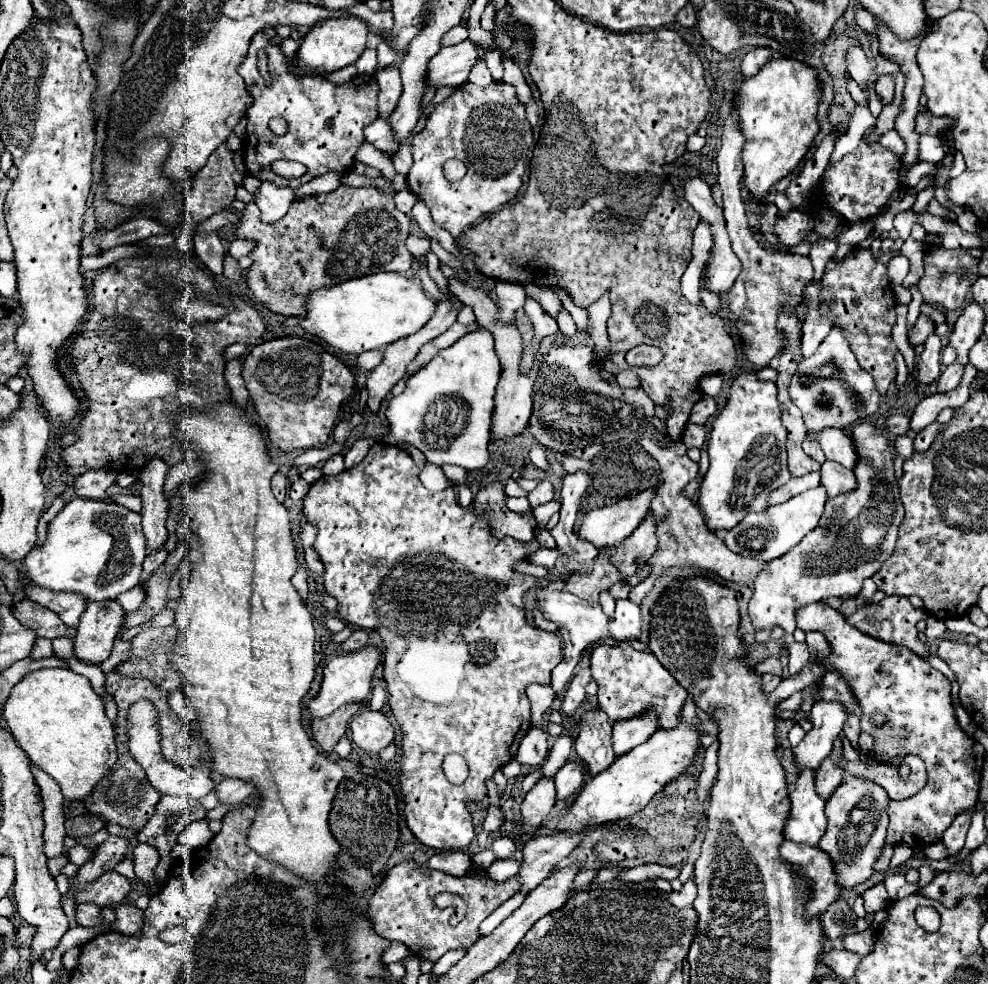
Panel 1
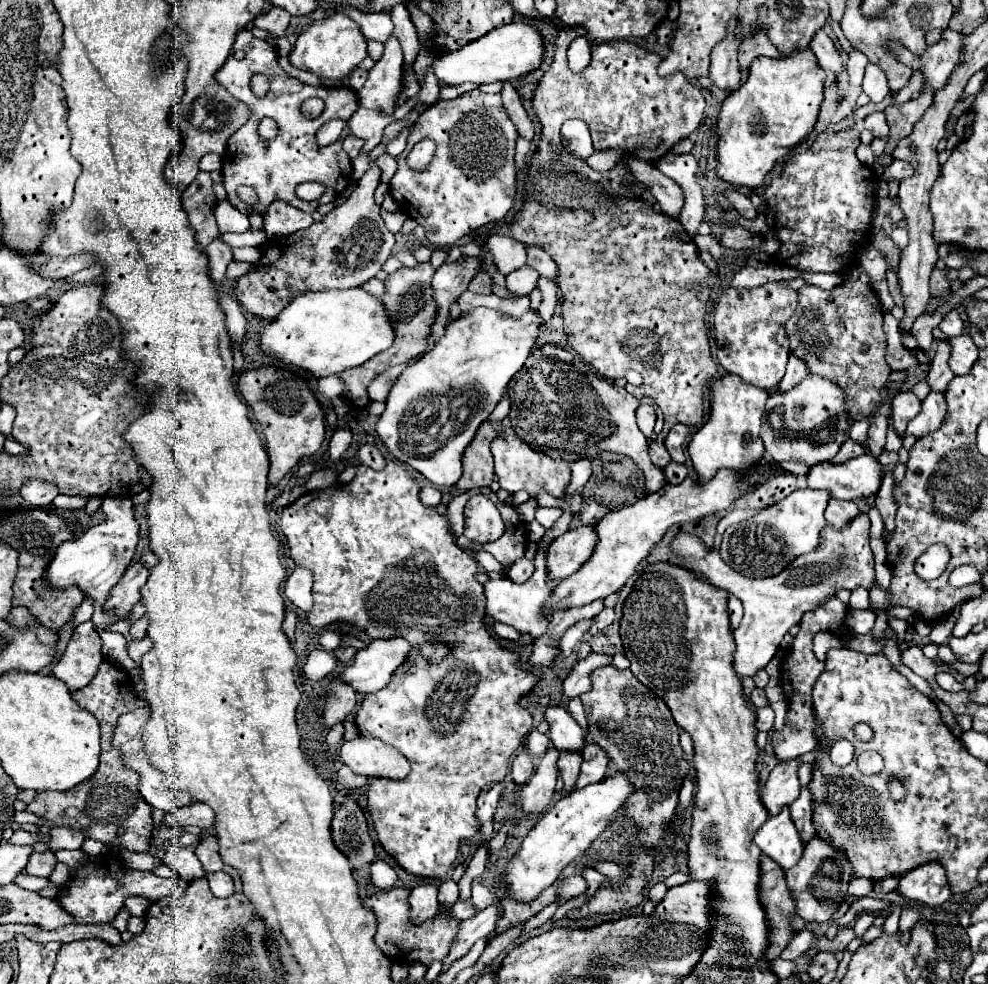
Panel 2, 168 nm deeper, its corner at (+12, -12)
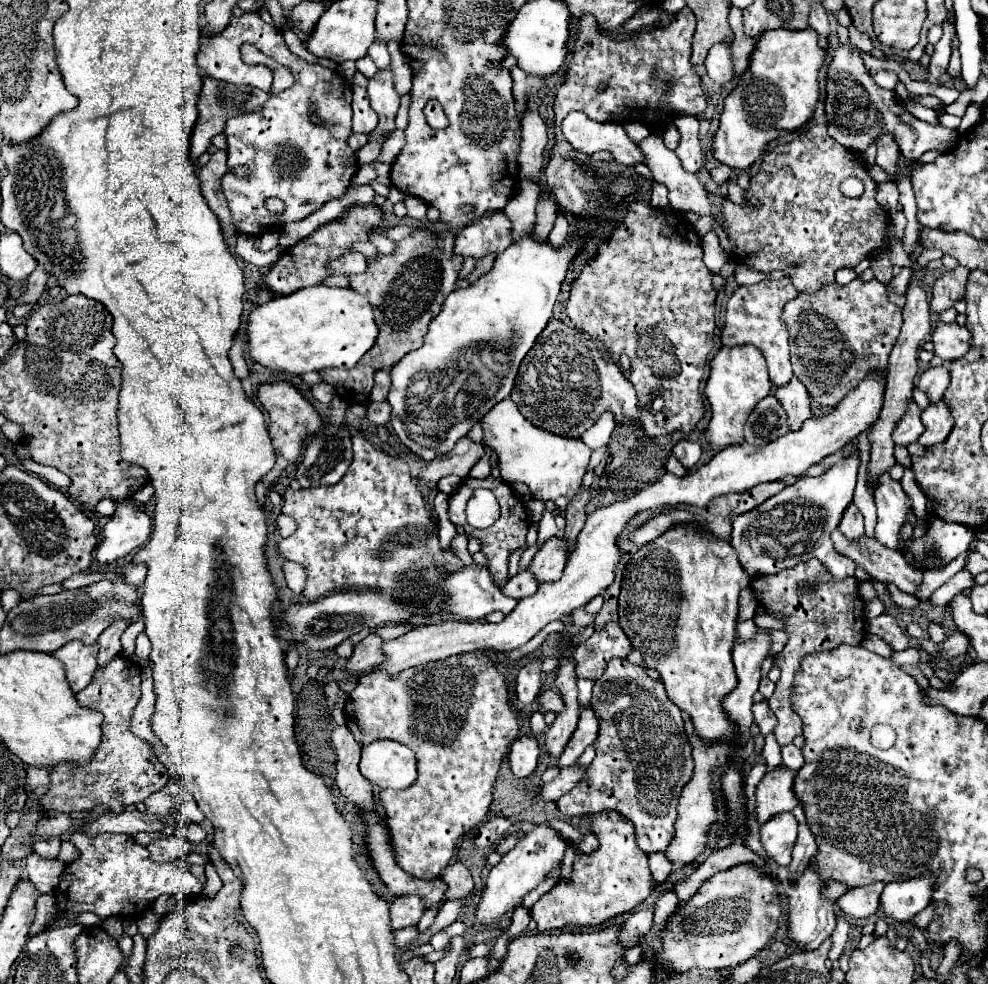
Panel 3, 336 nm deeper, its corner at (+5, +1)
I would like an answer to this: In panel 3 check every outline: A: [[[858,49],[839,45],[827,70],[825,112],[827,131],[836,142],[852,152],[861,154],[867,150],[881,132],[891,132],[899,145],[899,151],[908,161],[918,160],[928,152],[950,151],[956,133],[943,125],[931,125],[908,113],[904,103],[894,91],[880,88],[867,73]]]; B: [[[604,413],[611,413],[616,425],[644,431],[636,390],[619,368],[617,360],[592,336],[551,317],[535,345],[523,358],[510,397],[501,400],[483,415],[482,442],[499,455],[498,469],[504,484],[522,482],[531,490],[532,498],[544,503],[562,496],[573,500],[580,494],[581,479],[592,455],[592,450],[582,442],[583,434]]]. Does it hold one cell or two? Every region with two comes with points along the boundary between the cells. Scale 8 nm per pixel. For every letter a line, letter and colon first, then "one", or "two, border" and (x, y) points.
A: one
B: two, border (510, 397), (518, 410), (535, 426), (563, 437), (581, 439)

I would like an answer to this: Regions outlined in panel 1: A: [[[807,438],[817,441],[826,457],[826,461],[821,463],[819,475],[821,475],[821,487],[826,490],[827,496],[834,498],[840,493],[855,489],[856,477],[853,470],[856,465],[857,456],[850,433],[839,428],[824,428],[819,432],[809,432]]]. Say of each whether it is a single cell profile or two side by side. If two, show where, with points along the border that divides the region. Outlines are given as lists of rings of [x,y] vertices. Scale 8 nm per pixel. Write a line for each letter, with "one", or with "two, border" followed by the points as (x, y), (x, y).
A: two, border (826, 460), (835, 460), (852, 470)

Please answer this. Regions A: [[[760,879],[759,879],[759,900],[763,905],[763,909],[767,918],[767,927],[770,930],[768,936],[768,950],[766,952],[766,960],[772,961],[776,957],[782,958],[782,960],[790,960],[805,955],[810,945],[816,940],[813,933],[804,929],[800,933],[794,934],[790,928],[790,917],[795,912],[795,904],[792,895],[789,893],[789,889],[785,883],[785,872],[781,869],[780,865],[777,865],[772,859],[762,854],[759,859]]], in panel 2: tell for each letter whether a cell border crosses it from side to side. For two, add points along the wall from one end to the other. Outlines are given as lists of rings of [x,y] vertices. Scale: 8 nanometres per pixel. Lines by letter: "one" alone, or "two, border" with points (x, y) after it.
A: two, border (793, 933), (786, 945), (779, 956)

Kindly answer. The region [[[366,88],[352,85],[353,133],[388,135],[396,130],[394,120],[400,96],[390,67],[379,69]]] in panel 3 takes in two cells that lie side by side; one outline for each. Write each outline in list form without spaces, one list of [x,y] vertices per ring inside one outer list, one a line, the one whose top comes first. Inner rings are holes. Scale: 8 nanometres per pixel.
[[[390,67],[379,69],[373,78],[369,78],[366,87],[371,106],[379,116],[379,124],[374,134],[388,135],[396,130],[394,120],[400,106],[400,96],[393,83],[393,72]]]
[[[352,85],[353,133],[374,134],[379,124],[379,116],[371,106],[366,88]]]

